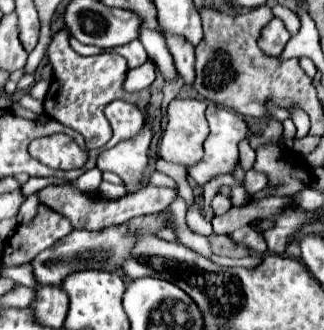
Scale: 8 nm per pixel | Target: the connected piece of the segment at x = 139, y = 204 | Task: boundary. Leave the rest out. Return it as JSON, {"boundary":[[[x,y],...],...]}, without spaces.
{"boundary":[[[48,185],[38,195],[40,195],[40,203],[66,215],[74,229],[104,229],[110,225],[120,225],[120,223],[124,223],[132,217],[138,217],[138,215],[168,211],[170,204],[177,197],[178,191],[168,187],[146,185],[144,189],[140,189],[136,193],[128,193],[120,199],[104,199],[100,195],[86,195],[84,191],[80,191],[74,185]]]}

